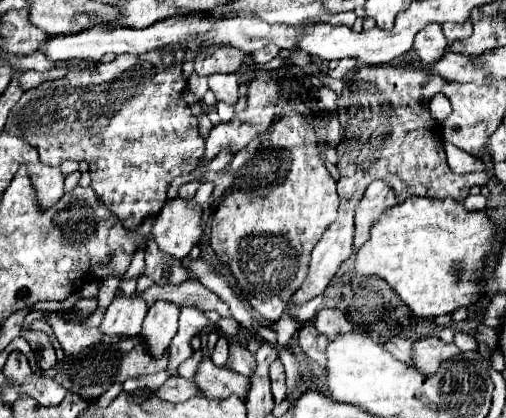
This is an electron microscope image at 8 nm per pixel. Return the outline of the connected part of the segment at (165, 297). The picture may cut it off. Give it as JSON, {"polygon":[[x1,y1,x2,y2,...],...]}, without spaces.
{"polygon":[[190,279,182,285,166,285,166,287,152,285,140,295,146,297,148,305,152,305,156,299,158,301,162,299,162,301,170,301,170,303,176,303,176,305,198,307,200,311,218,311,220,317,230,315,226,305,222,305,222,299,216,293,210,293,198,279]]}

